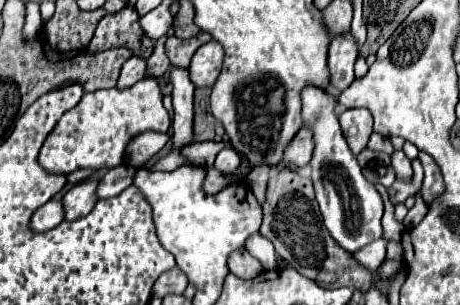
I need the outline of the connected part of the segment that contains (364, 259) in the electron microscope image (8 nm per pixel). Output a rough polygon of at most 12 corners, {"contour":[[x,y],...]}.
{"contour":[[378,239],[352,255],[376,273],[386,257],[386,241]]}

